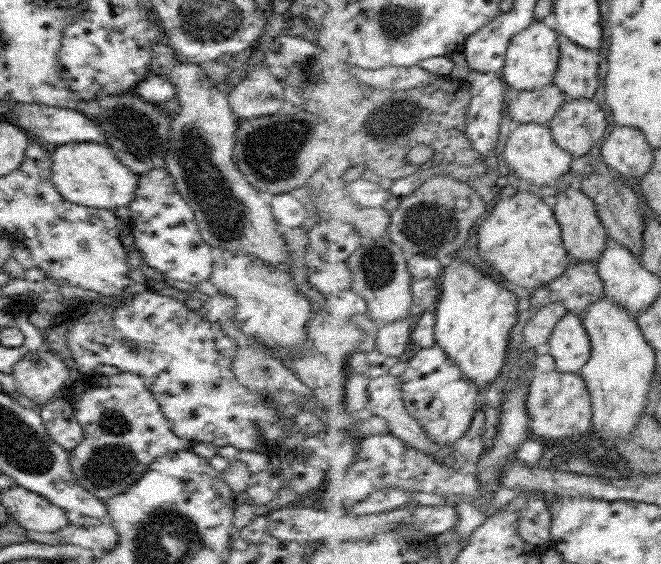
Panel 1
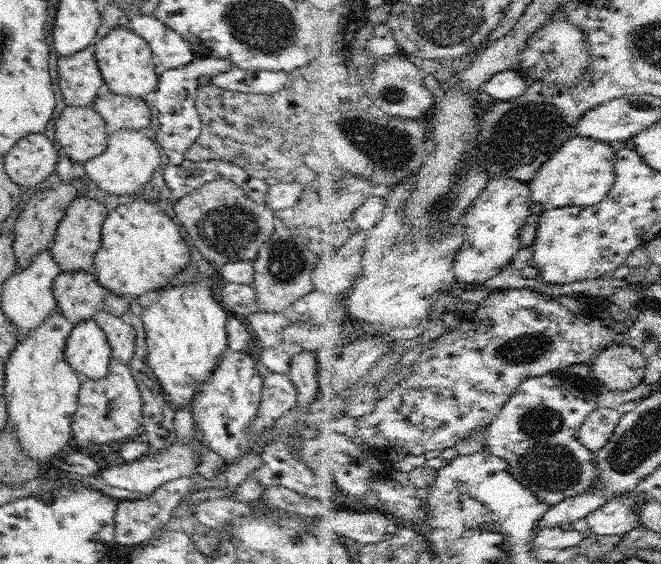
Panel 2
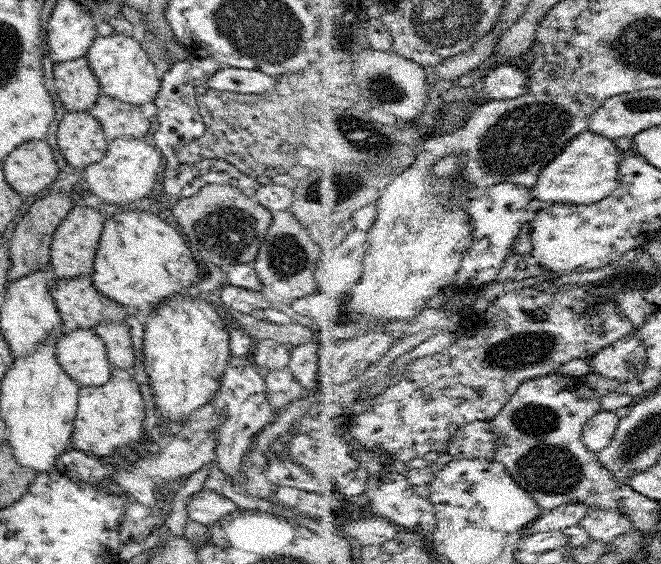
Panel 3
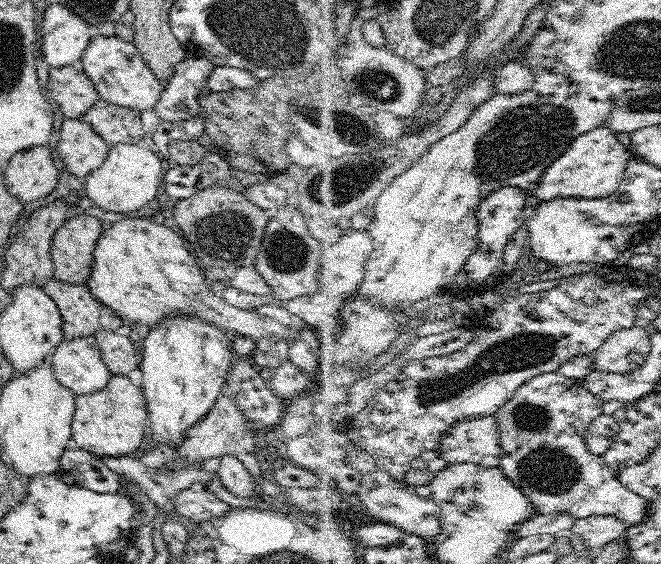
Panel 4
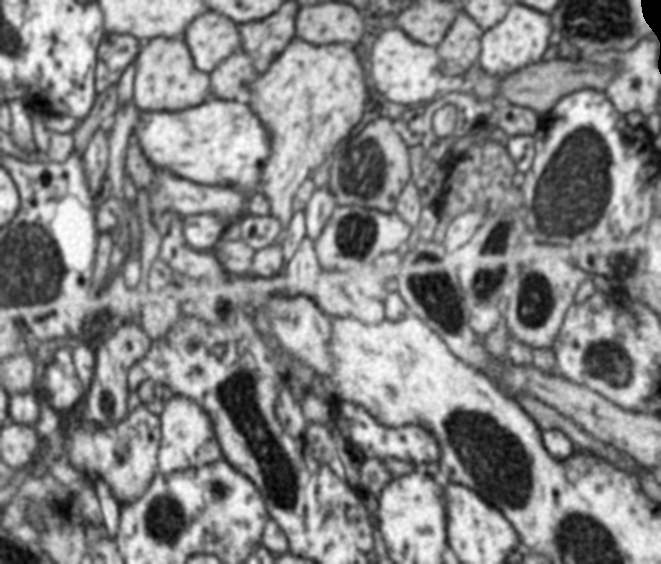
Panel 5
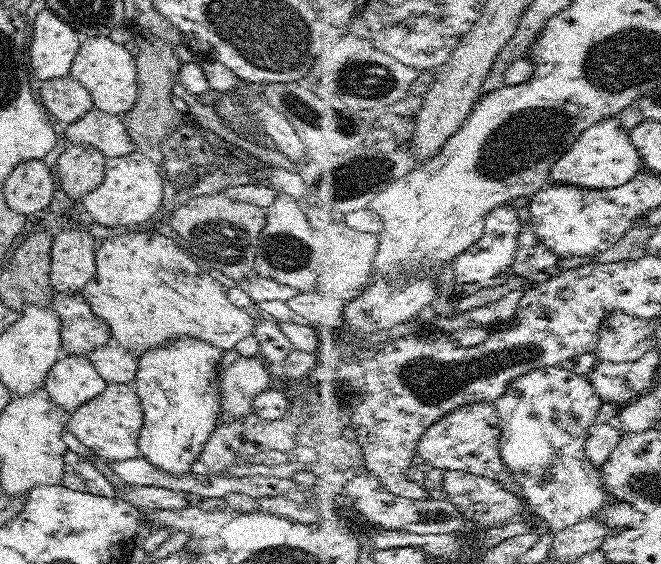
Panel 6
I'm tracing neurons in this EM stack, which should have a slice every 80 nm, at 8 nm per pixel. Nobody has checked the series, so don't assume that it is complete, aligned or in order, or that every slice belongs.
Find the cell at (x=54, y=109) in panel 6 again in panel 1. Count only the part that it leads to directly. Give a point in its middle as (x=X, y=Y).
(x=577, y=73)

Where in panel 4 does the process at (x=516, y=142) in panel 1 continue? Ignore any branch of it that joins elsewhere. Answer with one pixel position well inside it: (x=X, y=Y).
(x=130, y=174)

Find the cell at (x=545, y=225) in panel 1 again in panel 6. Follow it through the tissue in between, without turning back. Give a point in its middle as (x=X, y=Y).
(x=148, y=291)

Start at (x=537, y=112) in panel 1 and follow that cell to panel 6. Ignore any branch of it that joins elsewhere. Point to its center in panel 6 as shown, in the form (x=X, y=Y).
(x=101, y=130)

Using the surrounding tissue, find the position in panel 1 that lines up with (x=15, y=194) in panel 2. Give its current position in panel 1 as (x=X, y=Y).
(x=645, y=194)

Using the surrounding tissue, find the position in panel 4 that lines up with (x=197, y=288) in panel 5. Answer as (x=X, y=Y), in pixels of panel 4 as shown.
(x=322, y=415)

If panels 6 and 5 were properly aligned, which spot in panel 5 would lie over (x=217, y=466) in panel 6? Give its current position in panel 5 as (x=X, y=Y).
(x=135, y=189)

